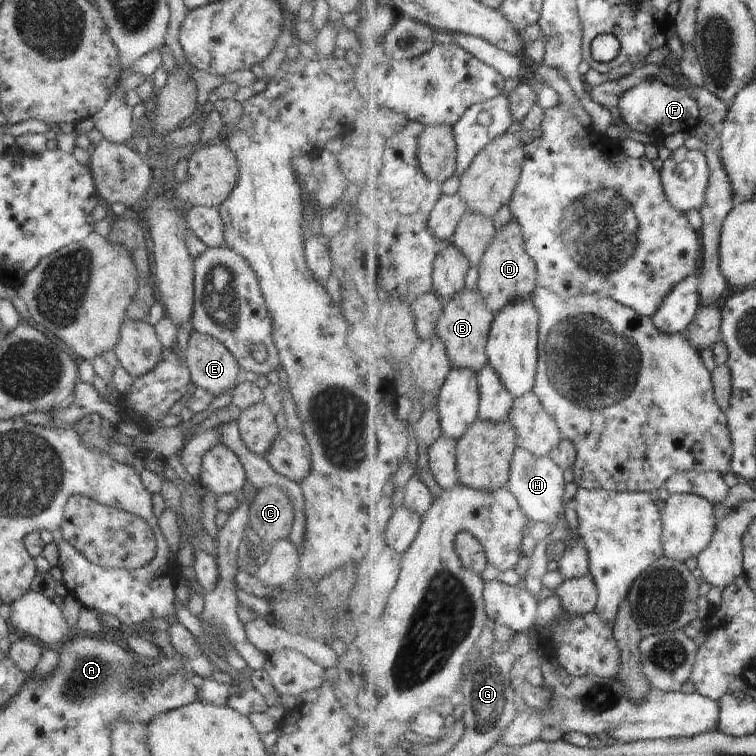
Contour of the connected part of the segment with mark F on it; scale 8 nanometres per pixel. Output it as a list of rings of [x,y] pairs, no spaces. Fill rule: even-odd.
[[[662,80],[647,81],[632,88],[623,98],[620,108],[621,120],[631,130],[656,138],[666,138],[677,132],[692,134],[701,124],[700,106],[686,88],[673,86]]]

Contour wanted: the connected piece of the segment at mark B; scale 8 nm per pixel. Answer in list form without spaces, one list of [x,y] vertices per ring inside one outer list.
[[[466,288],[464,293],[446,305],[445,314],[439,321],[438,336],[446,344],[453,369],[469,369],[480,375],[491,364],[487,349],[495,318],[478,288]]]

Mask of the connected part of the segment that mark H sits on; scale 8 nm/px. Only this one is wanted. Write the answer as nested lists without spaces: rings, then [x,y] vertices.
[[[520,447],[511,465],[511,480],[507,488],[517,497],[520,508],[533,523],[551,521],[555,524],[563,522],[562,512],[565,510],[566,474],[551,458],[533,454],[529,449]]]

